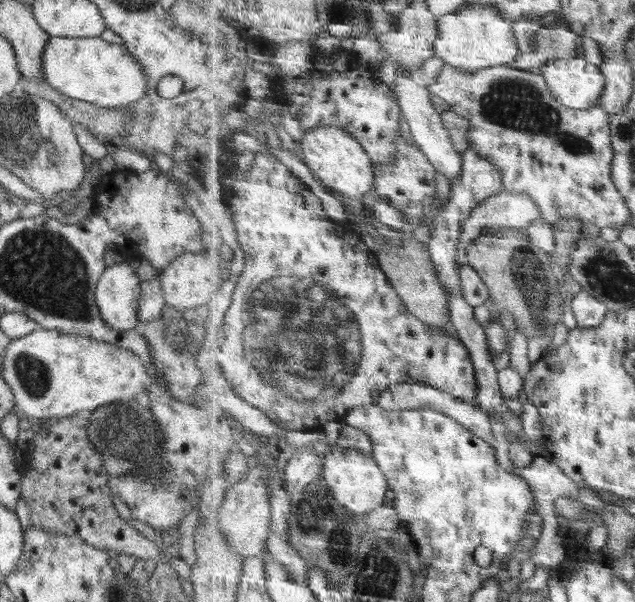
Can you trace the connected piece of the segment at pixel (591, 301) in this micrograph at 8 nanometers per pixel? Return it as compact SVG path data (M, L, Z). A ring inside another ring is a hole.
M578 289L572 297L571 307L577 326L582 329L600 327L610 311L604 302L583 289Z

